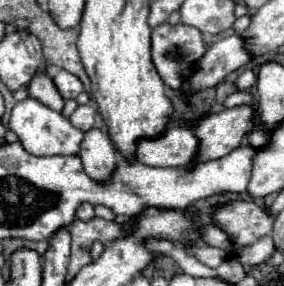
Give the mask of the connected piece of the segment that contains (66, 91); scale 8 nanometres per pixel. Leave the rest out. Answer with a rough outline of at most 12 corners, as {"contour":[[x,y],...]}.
{"contour":[[66,70],[54,78],[64,100],[84,92],[80,78]]}

